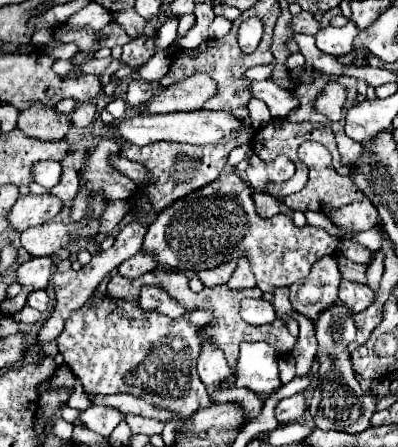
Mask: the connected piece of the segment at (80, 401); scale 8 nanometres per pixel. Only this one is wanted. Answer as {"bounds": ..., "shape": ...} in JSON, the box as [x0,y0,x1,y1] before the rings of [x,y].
{"bounds":[67,378,92,411],"shape":[[[75,378],[76,385],[74,387],[74,392],[71,394],[70,398],[67,401],[67,405],[72,408],[79,409],[84,411],[87,409],[92,403],[87,398],[87,395],[84,392],[82,384],[78,378]]]}

